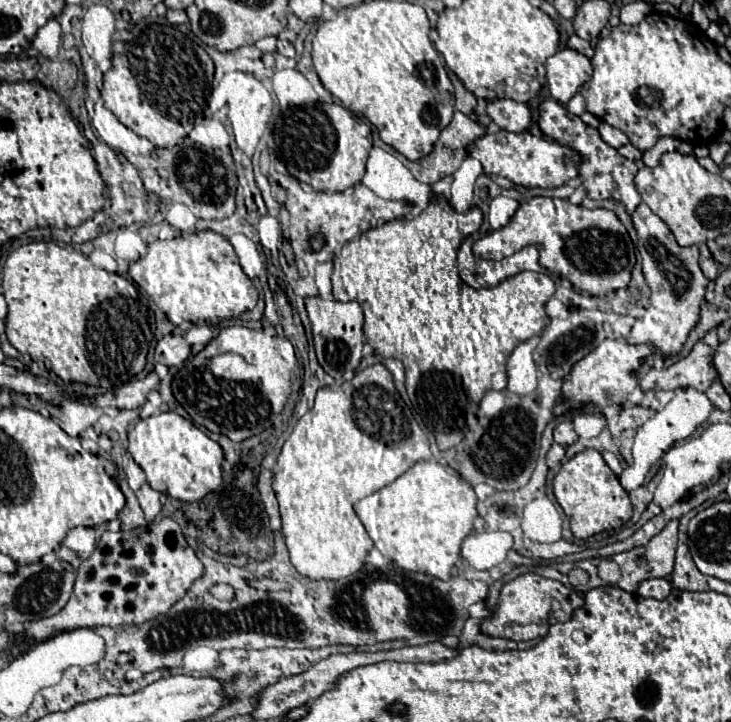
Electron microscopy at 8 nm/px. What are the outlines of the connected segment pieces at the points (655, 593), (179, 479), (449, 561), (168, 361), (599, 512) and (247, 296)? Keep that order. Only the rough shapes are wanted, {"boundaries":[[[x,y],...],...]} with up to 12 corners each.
{"boundaries":[[[664,578],[644,580],[636,590],[642,598],[664,600],[672,586]],[[176,412],[138,420],[128,452],[152,490],[196,502],[224,452]],[[422,460],[356,502],[398,568],[448,580],[478,516],[456,470]],[[164,336],[154,358],[164,366],[180,366],[190,356],[182,336]],[[584,450],[554,476],[576,538],[632,518],[602,454]],[[212,230],[152,242],[128,274],[172,324],[219,324],[258,292]]]}

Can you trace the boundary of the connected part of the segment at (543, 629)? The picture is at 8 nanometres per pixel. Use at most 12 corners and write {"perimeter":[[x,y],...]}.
{"perimeter":[[526,572],[502,586],[486,636],[544,638],[584,604]]}

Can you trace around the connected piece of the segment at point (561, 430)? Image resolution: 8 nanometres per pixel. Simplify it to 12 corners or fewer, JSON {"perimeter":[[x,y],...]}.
{"perimeter":[[572,422],[554,428],[554,442],[568,448],[578,440]]}

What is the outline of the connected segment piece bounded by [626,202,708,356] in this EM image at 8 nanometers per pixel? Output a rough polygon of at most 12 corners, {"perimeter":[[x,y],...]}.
{"perimeter":[[644,202],[632,212],[650,308],[628,334],[676,354],[708,278]]}

